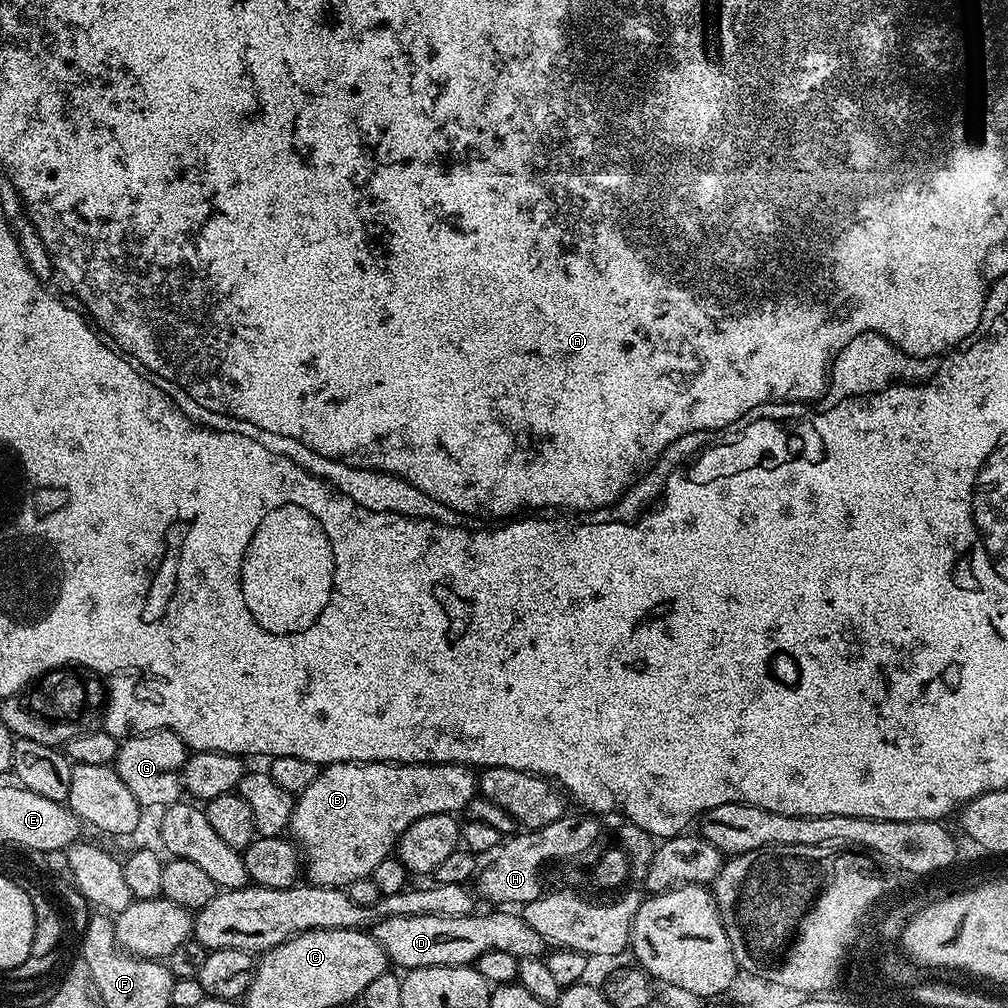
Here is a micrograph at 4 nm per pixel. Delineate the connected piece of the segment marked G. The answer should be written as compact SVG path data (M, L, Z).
M159 728L120 740L120 749L116 752L114 767L118 778L126 782L130 794L138 798L141 809L157 808L163 810L169 804L175 804L182 796L182 773L184 762L190 755L184 740L178 738L171 728Z

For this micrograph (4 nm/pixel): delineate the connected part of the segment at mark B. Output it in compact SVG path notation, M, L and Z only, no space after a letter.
M373 762L370 764L330 764L321 767L317 771L314 782L306 786L295 797L296 805L292 811L292 817L288 823L291 839L294 841L301 857L302 868L307 879L313 884L323 888L343 888L347 889L350 882L358 882L358 878L371 876L373 870L387 856L393 855L394 849L399 844L402 834L411 824L418 822L418 818L426 818L430 814L453 814L463 813L464 807L468 805L478 795L478 776L469 765L466 764L398 764L395 762Z

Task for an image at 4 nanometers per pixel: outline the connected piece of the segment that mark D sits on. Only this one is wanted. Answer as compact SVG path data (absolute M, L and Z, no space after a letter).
M510 910L490 911L488 914L475 912L462 918L442 915L385 916L373 925L372 935L382 945L389 961L402 970L436 965L468 966L490 950L502 950L519 960L541 957L545 953L546 945L541 935L531 930L521 915L514 915Z

